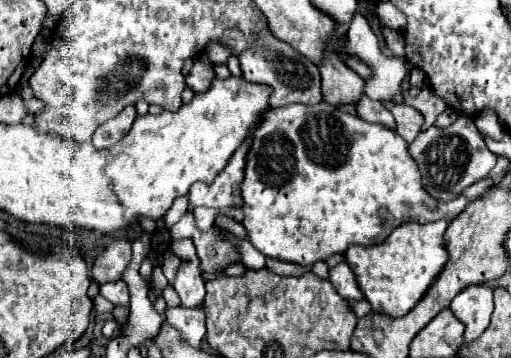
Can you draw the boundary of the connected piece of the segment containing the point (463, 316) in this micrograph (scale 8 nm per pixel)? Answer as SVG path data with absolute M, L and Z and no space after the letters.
M469 285L454 297L449 308L465 325L464 341L475 341L489 327L493 289L487 285Z

